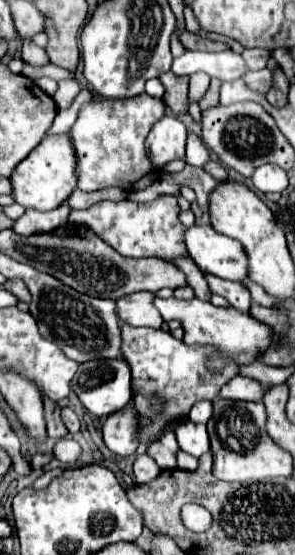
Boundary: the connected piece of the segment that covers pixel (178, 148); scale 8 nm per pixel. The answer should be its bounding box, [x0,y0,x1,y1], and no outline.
[147,116,187,168]

